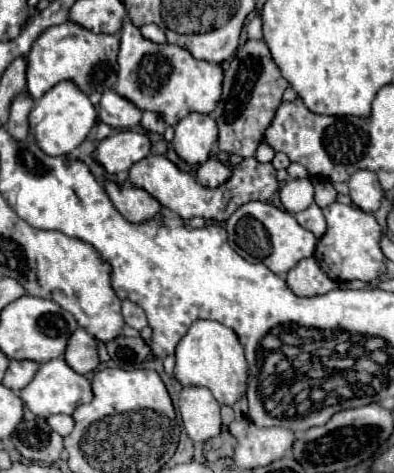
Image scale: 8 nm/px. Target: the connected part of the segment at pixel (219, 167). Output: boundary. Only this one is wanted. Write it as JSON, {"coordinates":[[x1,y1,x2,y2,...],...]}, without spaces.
{"coordinates":[[207,159,197,169,197,181,205,187,219,187,229,177,231,177,231,169,225,163,217,161,217,159]]}

